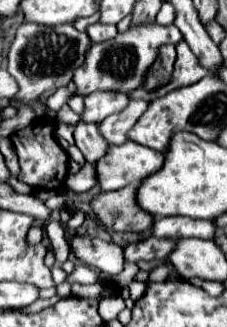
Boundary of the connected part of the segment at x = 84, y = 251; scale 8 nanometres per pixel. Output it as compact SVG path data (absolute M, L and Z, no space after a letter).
M75 234L69 238L69 248L75 258L99 272L119 274L123 270L123 248L113 242L89 234Z

